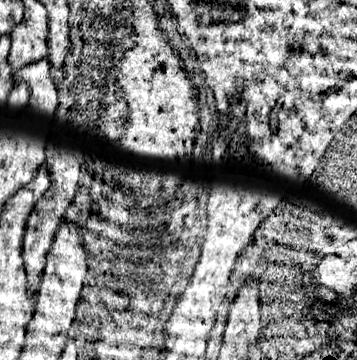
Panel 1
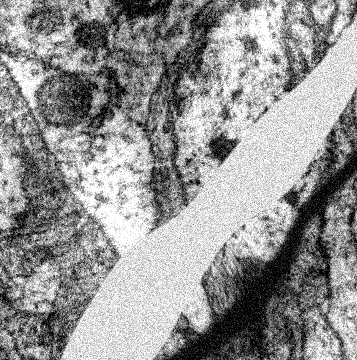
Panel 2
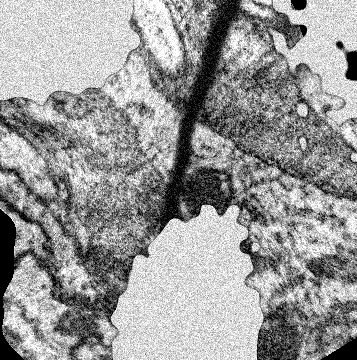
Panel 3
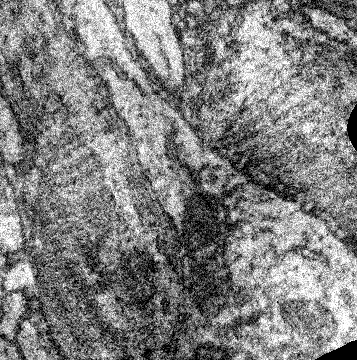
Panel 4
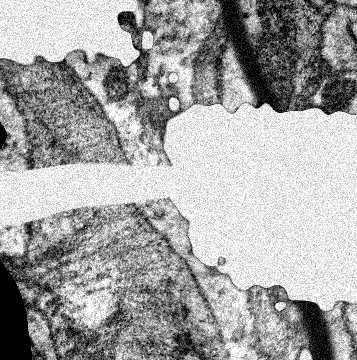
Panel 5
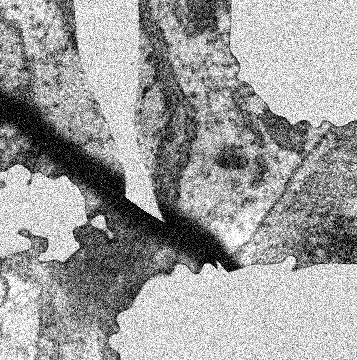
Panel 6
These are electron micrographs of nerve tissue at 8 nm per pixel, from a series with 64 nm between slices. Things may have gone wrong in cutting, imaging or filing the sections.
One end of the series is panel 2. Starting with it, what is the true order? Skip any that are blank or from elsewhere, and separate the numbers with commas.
2, 6, 5, 1, 3, 4

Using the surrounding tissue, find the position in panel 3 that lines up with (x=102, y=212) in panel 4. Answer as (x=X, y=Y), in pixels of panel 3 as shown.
(x=141, y=234)

